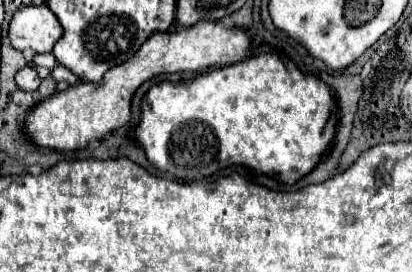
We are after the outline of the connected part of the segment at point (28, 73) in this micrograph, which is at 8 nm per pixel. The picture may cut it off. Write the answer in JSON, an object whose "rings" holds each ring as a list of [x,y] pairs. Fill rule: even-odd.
{"rings":[[[26,65],[20,73],[16,73],[16,83],[22,91],[36,91],[40,85],[40,77],[36,75],[36,69]]]}

